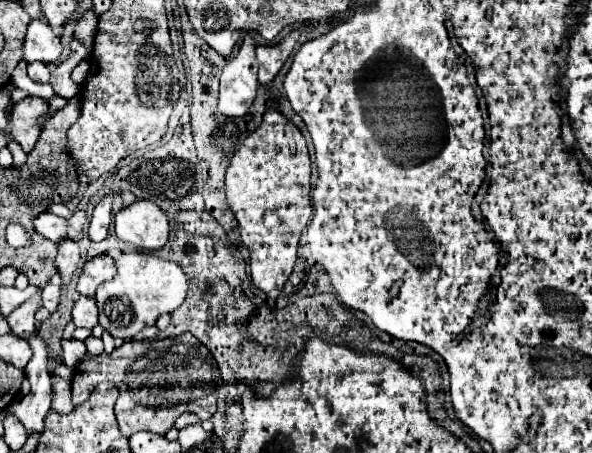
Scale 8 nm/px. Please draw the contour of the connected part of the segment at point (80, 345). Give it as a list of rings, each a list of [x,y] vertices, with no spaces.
[[[76,339],[63,340],[62,351],[63,363],[73,369],[78,366],[87,353],[84,342]]]

